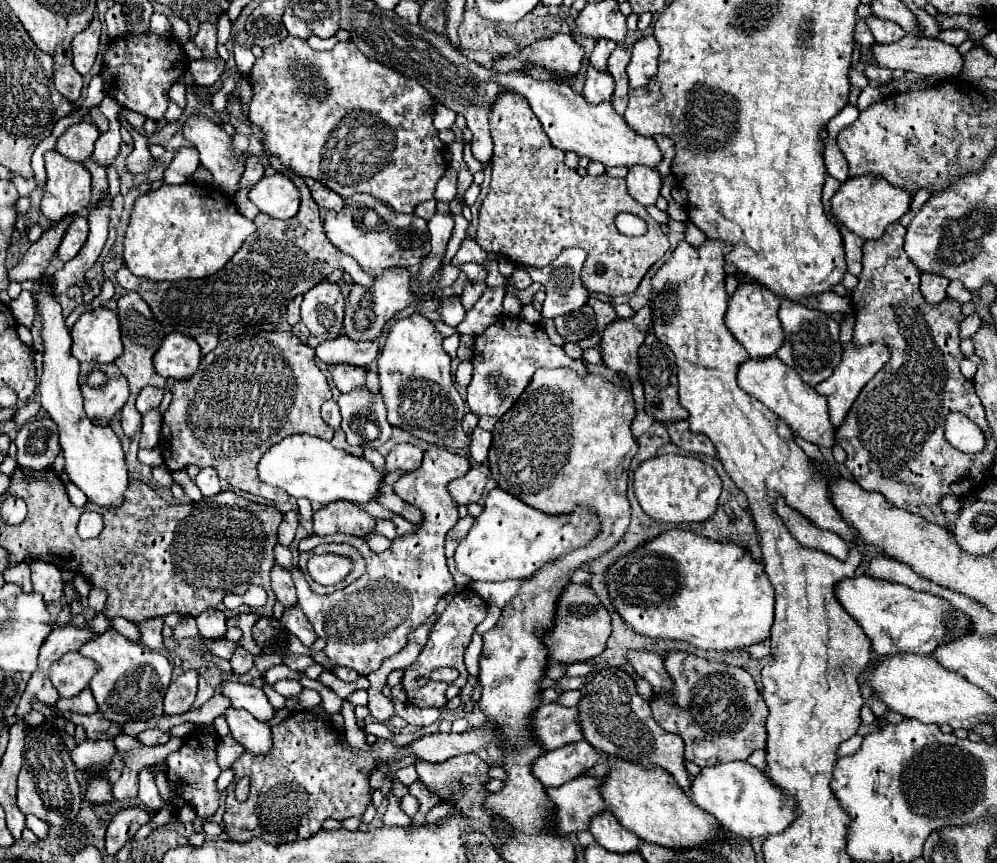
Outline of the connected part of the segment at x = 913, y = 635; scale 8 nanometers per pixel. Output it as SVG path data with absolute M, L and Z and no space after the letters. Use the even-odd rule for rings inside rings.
M859 575L841 581L835 587L835 595L839 597L847 613L855 621L859 621L859 625L873 643L873 651L879 655L895 655L895 653L931 655L937 647L971 631L969 617L957 613L945 599L939 599L931 593L913 591L905 585L883 581L871 575ZM951 619L955 621L955 625L947 623Z

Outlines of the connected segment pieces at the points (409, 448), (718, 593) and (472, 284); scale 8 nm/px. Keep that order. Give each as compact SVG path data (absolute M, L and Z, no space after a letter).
M395 445L391 453L385 457L385 469L391 473L395 469L415 471L423 461L423 451L415 445Z
M671 529L667 533L661 533L655 541L649 541L647 545L643 545L643 549L637 549L635 553L629 553L627 557L621 557L607 573L607 587L609 587L609 595L611 601L615 605L615 609L619 611L619 615L625 619L625 623L641 633L641 635L649 635L649 637L663 637L663 639L681 639L687 641L691 645L695 645L697 649L719 649L719 651L735 651L735 649L743 649L743 647L751 647L755 643L761 643L765 639L769 639L771 635L771 619L773 619L773 587L763 571L763 563L755 561L751 557L751 553L733 543L733 541L713 541L707 539L703 535L691 533L691 531L683 531L683 529Z
M467 279L465 285L463 285L463 295L461 295L463 307L471 309L477 303L477 299L481 297L481 293L485 291L485 287L487 287L485 281L471 281L471 279Z

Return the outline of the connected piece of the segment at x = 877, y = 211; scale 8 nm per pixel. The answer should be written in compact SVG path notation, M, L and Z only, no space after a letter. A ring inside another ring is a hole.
M867 173L859 177L849 177L833 195L831 207L837 221L841 221L843 225L847 225L849 231L867 241L867 239L879 239L883 235L883 229L887 229L887 225L899 221L909 211L911 199L913 195L907 189L891 185L887 179L879 175Z

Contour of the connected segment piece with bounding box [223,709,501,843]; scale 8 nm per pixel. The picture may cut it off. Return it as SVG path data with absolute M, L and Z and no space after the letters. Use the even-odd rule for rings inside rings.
M293 711L285 721L271 727L273 745L265 755L253 755L245 751L231 769L235 777L227 787L225 797L225 831L233 841L249 841L253 837L261 837L269 843L297 841L303 837L311 837L321 829L321 823L329 817L343 821L349 817L361 817L371 803L373 789L369 785L369 775L379 763L391 761L409 761L415 759L441 763L449 757L461 753L477 753L485 749L487 743L497 747L499 739L495 737L495 727L491 723L465 731L465 733L433 733L425 735L409 745L397 745L389 739L377 739L371 743L369 751L355 749L343 739L343 731L335 729L329 719L323 719L311 711ZM241 777L251 777L251 793L245 803L235 799L235 785Z

